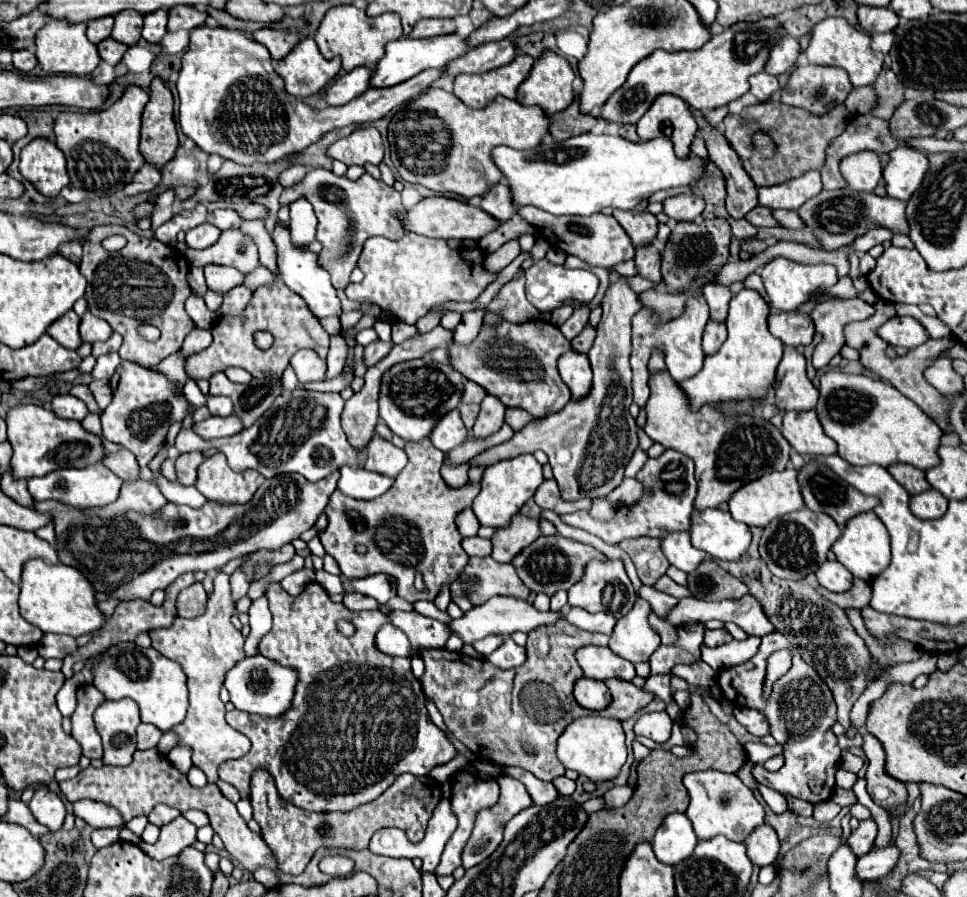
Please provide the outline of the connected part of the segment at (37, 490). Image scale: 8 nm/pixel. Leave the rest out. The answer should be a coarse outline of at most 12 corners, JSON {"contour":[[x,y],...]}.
{"contour":[[103,464],[31,478],[35,500],[87,510],[115,502],[125,482]]}

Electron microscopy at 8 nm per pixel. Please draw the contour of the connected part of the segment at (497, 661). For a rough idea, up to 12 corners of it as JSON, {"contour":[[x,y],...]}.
{"contour":[[507,638],[491,656],[503,670],[523,664],[525,648]]}

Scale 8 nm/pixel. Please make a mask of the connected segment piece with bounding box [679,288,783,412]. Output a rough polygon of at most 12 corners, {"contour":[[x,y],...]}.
{"contour":[[755,290],[731,298],[727,340],[679,382],[691,412],[773,392],[783,342]]}

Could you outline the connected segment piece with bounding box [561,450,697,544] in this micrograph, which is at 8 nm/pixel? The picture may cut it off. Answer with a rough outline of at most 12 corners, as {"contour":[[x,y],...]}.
{"contour":[[665,450],[635,476],[643,496],[613,520],[589,510],[569,526],[619,544],[689,528],[693,460]]}

